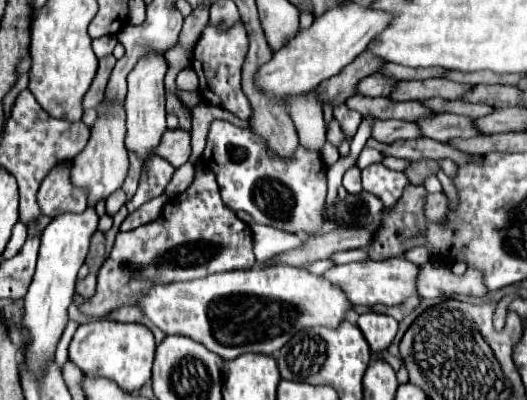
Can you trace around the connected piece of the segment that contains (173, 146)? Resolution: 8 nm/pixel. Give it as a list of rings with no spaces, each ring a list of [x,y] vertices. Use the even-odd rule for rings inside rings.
[[[182,128],[178,130],[166,130],[162,136],[160,146],[154,150],[154,154],[166,158],[174,168],[182,166],[190,158],[190,134]]]

